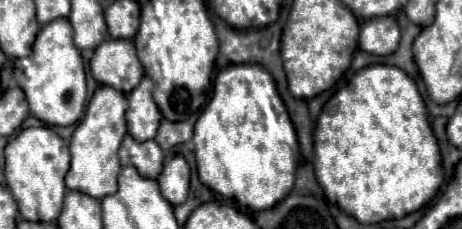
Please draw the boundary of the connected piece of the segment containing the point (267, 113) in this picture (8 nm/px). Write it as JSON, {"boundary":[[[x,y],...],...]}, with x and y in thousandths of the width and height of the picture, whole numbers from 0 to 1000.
{"boundary":[[[496,279],[461,349],[461,419],[418,568],[431,786],[461,838],[513,873],[543,917],[582,917],[608,882],[639,795],[647,638],[634,533],[595,384],[591,332],[565,279]]]}

